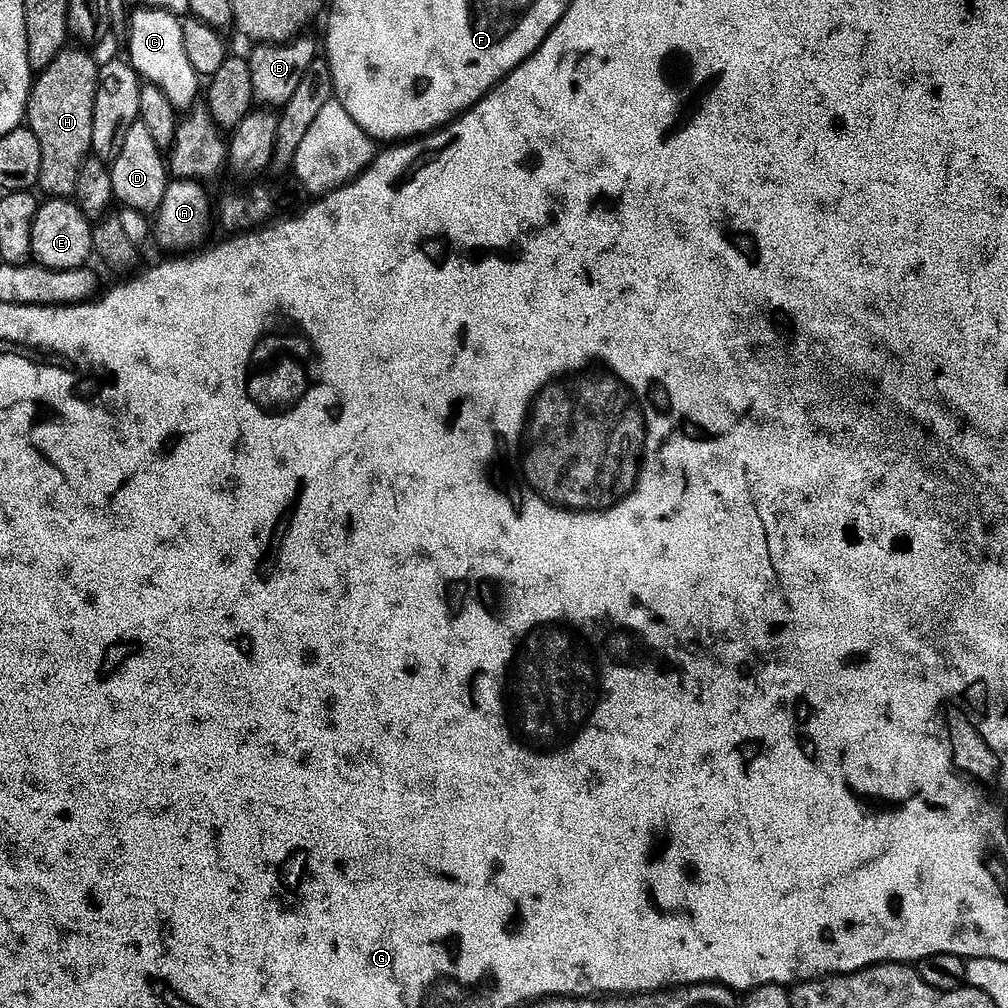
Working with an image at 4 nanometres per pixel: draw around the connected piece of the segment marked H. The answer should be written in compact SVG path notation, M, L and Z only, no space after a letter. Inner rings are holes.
M65 47L48 66L33 79L32 92L28 96L26 113L27 127L34 130L38 142L42 142L42 174L38 185L39 191L48 198L75 197L79 175L92 153L94 129L94 102L96 87L99 84L101 65L88 52L80 48Z

